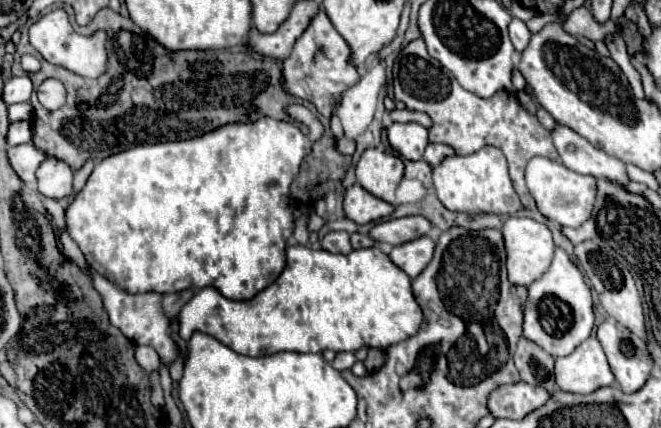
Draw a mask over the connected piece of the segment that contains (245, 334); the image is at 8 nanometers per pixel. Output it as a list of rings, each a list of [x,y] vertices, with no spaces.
[[[295,244],[287,246],[287,266],[281,276],[255,298],[235,302],[221,296],[215,288],[203,288],[191,298],[191,302],[183,306],[179,312],[179,322],[179,336],[183,340],[189,340],[189,336],[199,330],[217,338],[221,344],[233,348],[239,354],[265,356],[281,350],[323,352],[329,348],[335,352],[357,352],[363,346],[387,350],[389,346],[403,342],[411,334],[419,332],[423,312],[415,302],[411,278],[399,266],[395,266],[379,246],[351,250],[349,254],[331,254]]]

